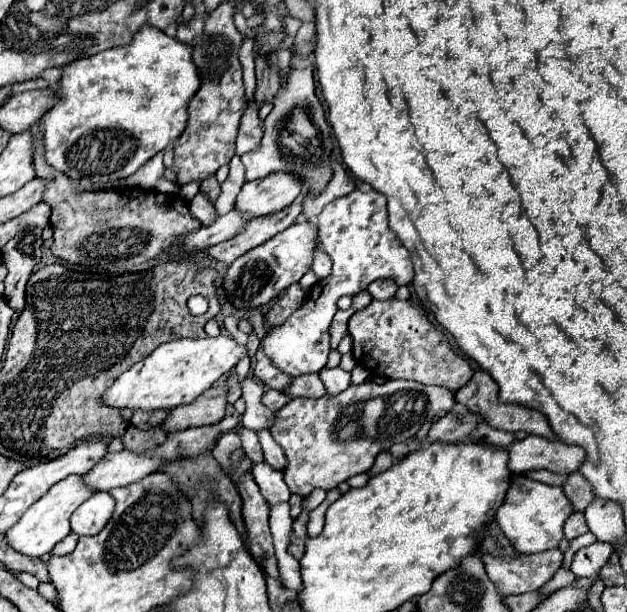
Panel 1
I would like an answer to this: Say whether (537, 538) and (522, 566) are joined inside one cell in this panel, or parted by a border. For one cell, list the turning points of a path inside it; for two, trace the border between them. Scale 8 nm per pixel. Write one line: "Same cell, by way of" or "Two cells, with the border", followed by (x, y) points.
Two cells, with the border (522, 554), (530, 555), (533, 553), (540, 553), (541, 551), (548, 551), (549, 549), (556, 549), (557, 547), (561, 547)

